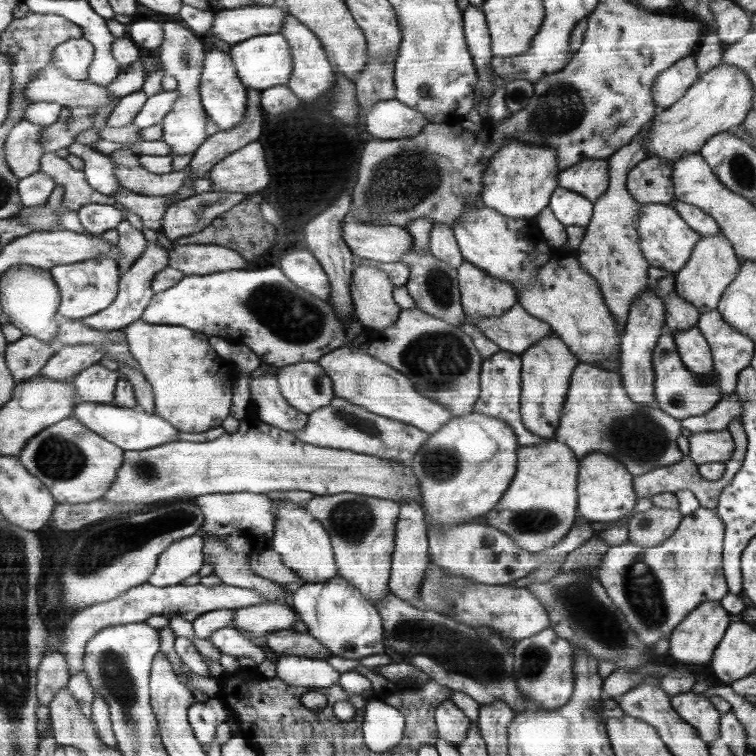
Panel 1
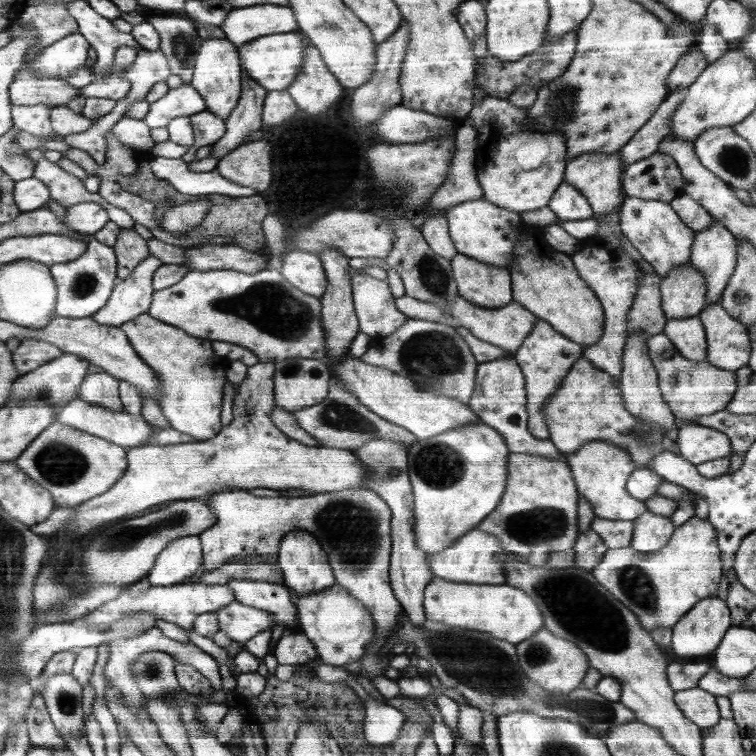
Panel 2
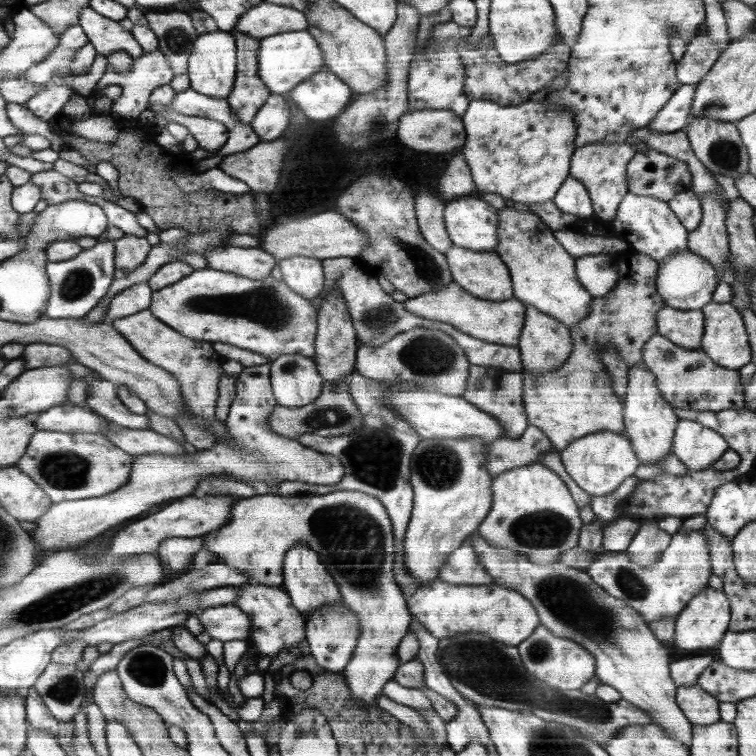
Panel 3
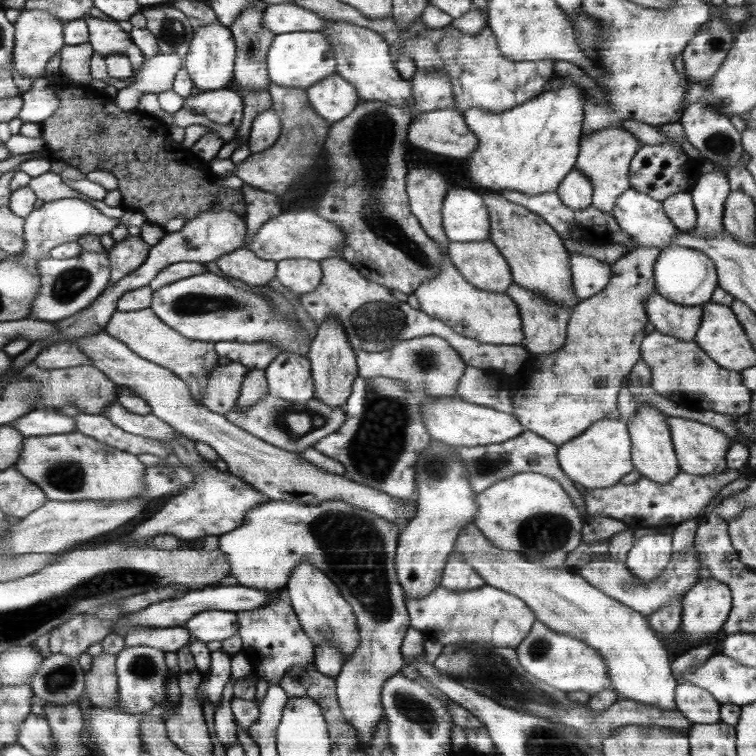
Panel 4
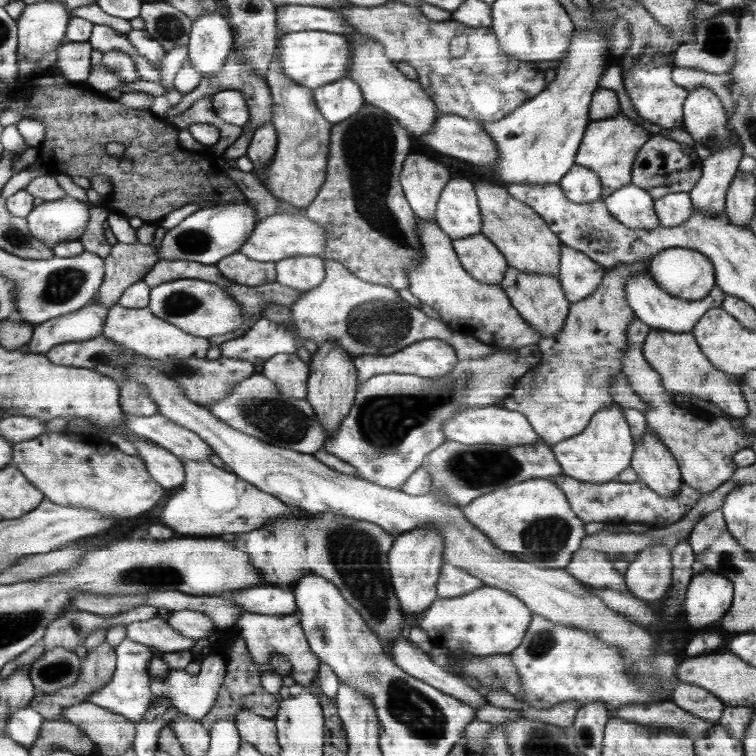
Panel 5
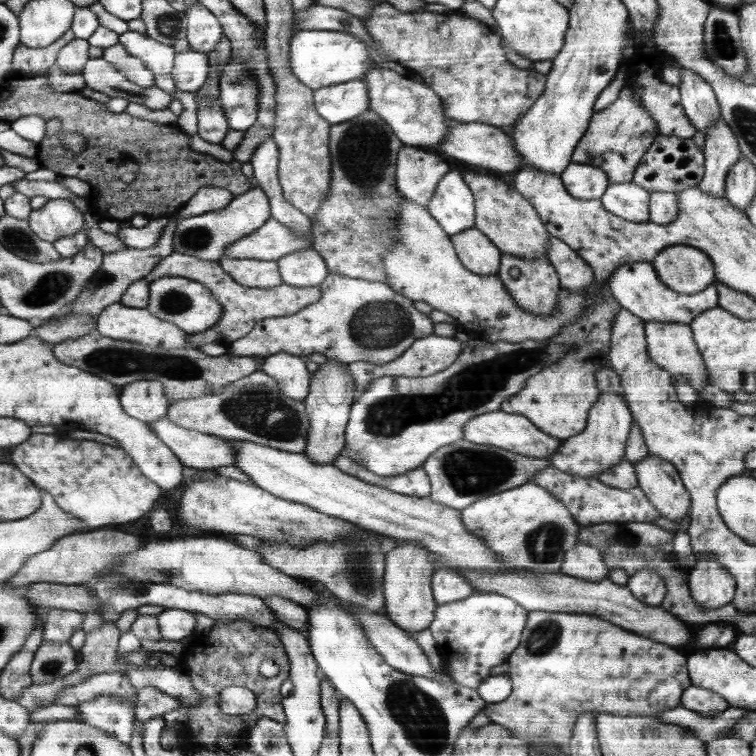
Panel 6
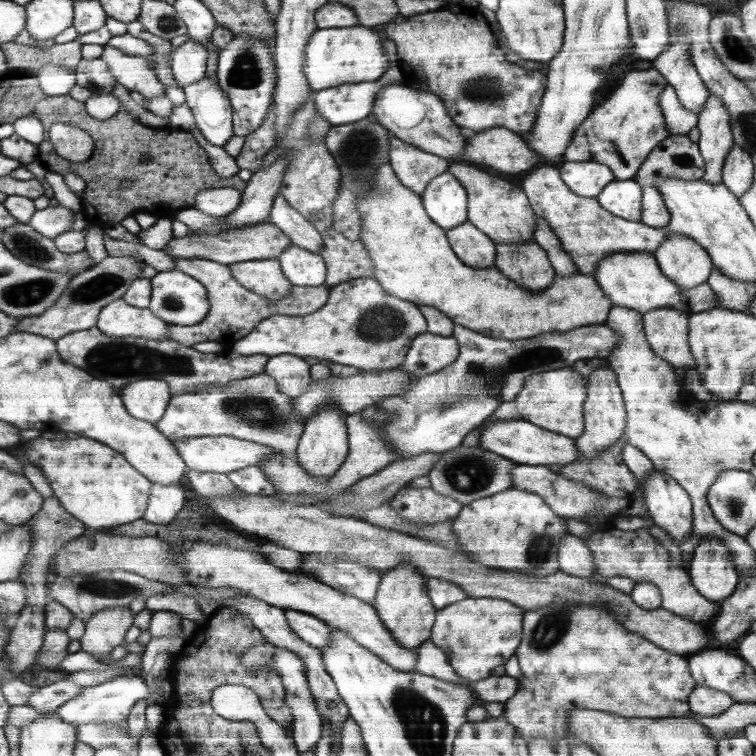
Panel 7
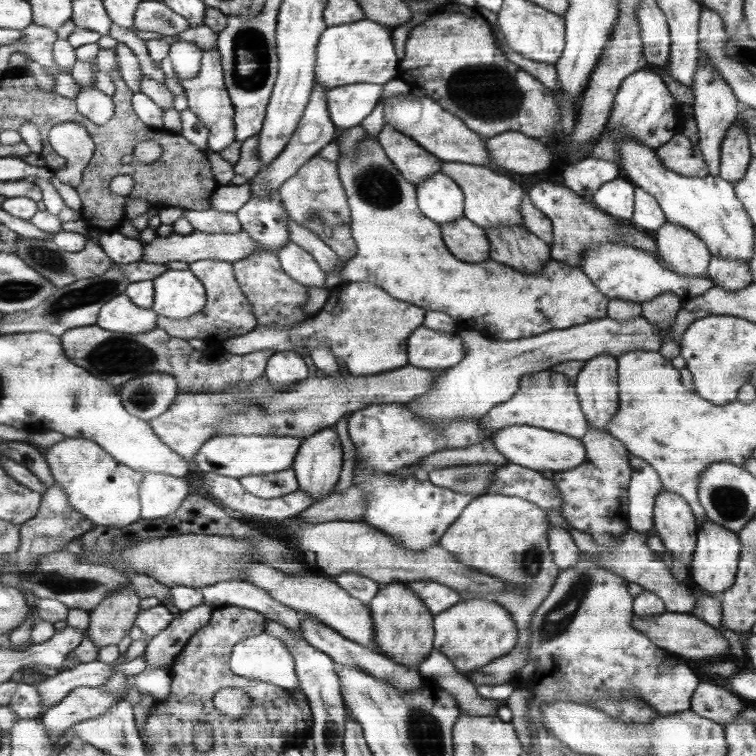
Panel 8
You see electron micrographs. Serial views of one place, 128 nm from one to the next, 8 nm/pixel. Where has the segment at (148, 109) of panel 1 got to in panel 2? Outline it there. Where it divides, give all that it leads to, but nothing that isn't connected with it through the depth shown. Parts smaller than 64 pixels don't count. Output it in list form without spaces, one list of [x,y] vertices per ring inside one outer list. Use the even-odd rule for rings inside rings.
[[[184,84],[169,91],[160,100],[150,100],[148,114],[143,118],[150,128],[160,128],[178,116],[190,116],[206,111],[205,100],[191,84]]]

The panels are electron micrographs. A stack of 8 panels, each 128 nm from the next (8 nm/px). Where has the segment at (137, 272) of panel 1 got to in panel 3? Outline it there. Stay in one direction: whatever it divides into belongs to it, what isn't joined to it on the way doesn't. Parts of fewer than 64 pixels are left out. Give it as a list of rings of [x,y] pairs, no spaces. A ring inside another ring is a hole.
[[[148,282],[126,288],[110,301],[106,309],[105,321],[111,323],[114,319],[118,320],[146,311],[152,303],[153,292]]]

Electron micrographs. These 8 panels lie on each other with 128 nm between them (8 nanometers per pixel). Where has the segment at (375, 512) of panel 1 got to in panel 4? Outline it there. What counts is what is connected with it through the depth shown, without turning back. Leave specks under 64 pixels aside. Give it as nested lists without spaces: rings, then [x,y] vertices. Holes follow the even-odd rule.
[[[268,498],[264,504],[259,504],[248,513],[241,527],[219,535],[217,548],[226,556],[230,556],[233,581],[240,585],[265,591],[282,591],[287,586],[294,567],[303,560],[308,560],[325,572],[326,576],[331,577],[341,589],[341,595],[348,599],[357,615],[361,644],[346,660],[336,677],[337,696],[346,718],[353,724],[354,729],[361,733],[362,741],[372,741],[372,736],[385,715],[381,700],[386,680],[404,666],[400,646],[411,622],[409,612],[406,612],[407,602],[404,602],[405,591],[396,573],[396,552],[401,531],[402,528],[396,524],[362,508],[356,508],[348,500],[334,498],[320,504],[300,504]]]

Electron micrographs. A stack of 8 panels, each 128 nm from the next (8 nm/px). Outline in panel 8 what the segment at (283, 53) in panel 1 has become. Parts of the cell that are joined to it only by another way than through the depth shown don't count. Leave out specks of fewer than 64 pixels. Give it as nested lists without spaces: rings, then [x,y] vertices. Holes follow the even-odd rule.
[[[366,18],[356,23],[328,26],[317,46],[316,83],[331,89],[354,83],[388,82],[398,68],[391,31],[388,26]]]

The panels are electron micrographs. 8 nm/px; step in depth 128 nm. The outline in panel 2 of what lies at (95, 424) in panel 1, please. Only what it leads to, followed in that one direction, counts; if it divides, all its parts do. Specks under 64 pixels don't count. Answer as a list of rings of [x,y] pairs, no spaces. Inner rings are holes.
[[[81,398],[69,401],[65,407],[62,407],[58,413],[57,422],[69,424],[86,432],[92,432],[98,436],[105,437],[106,440],[122,445],[126,449],[142,446],[141,442],[145,442],[146,439],[149,440],[149,436],[154,431],[160,429],[146,422],[141,415],[136,416],[124,410],[114,412],[105,406],[92,404]]]

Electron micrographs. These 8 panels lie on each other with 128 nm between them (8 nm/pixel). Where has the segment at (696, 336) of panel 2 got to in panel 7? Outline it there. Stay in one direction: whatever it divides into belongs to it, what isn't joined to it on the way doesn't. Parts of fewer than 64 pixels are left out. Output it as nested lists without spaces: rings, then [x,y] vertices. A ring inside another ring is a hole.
[[[648,252],[612,254],[596,266],[594,278],[609,296],[613,305],[636,310],[642,315],[653,310],[660,310],[660,308],[674,308],[674,310],[686,312],[686,316],[692,317],[717,307],[717,294],[713,292],[711,285],[702,283],[692,288],[677,285],[661,272],[656,258]]]

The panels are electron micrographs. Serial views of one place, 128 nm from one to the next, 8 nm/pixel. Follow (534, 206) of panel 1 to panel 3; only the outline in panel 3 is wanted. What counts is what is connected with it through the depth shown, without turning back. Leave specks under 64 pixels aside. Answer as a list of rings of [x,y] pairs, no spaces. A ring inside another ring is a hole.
[[[474,100],[461,116],[468,139],[464,143],[464,158],[470,167],[477,190],[500,194],[504,200],[525,205],[552,201],[562,183],[568,179],[572,158],[576,153],[577,121],[570,109],[563,109],[550,101],[528,100],[518,106],[500,106],[492,100]]]

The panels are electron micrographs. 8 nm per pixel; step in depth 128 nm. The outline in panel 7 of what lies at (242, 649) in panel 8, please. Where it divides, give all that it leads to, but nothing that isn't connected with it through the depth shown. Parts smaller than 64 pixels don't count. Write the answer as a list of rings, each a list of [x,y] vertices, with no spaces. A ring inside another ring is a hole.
[[[267,640],[248,647],[240,656],[240,664],[248,668],[266,668],[279,674],[285,687],[284,701],[294,716],[293,727],[290,731],[294,746],[299,754],[314,750],[321,738],[323,721],[318,715],[316,700],[310,692],[308,676],[305,673],[308,669],[305,668],[305,661],[301,659],[301,656],[287,648],[275,646]]]

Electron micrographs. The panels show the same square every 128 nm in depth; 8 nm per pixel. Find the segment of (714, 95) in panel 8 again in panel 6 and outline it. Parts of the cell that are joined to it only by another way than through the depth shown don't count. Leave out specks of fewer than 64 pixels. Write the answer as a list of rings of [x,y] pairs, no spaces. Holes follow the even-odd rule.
[[[722,117],[705,132],[702,151],[705,171],[697,187],[712,196],[724,197],[728,174],[742,154],[736,134]]]

